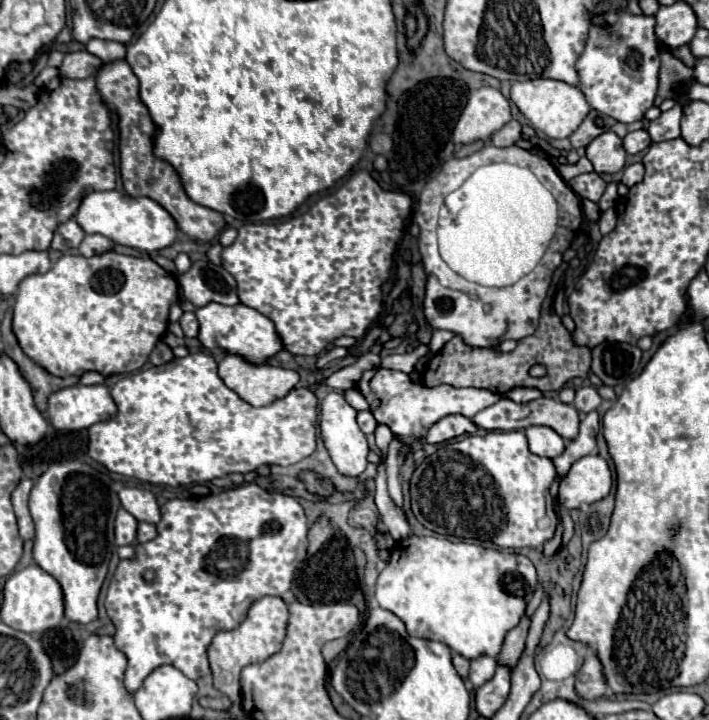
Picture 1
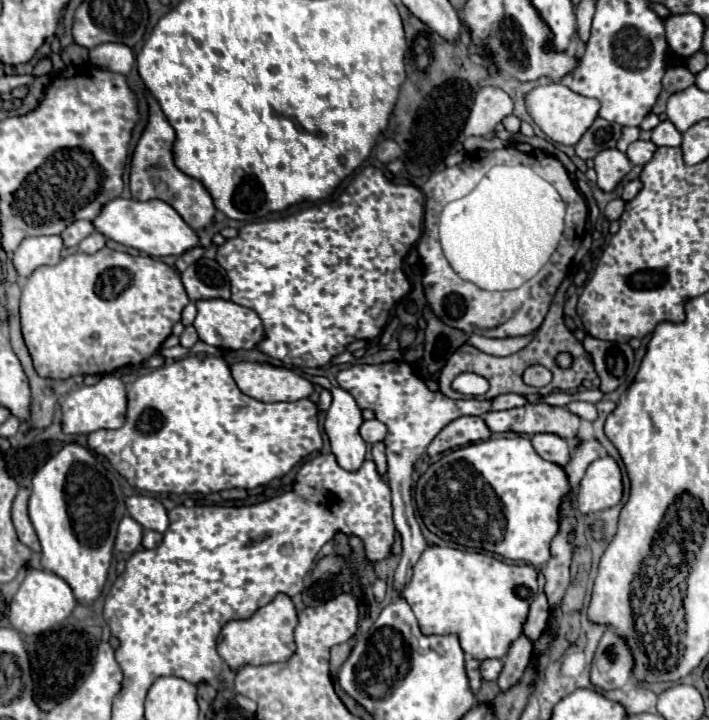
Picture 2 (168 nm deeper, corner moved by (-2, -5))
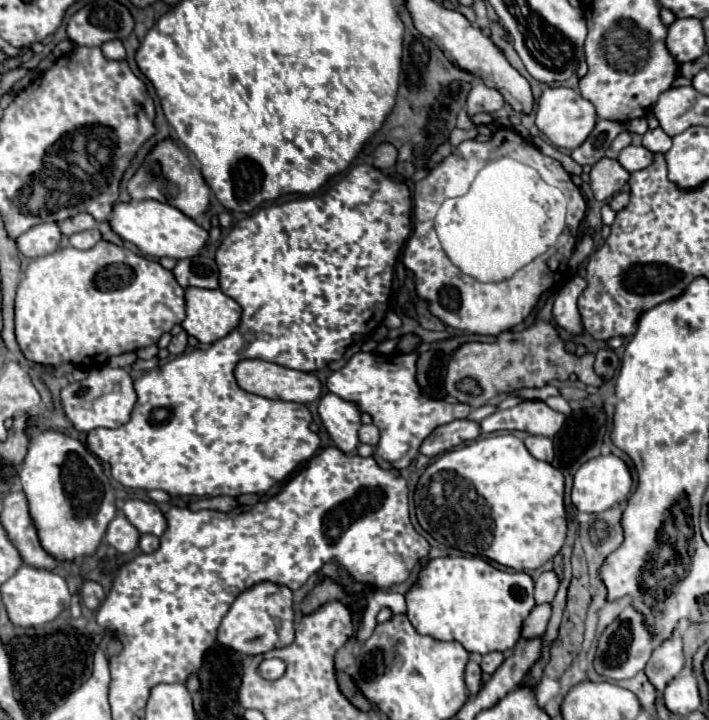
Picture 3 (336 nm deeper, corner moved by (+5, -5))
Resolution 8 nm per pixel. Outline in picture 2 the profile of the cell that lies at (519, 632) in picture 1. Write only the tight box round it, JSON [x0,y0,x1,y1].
[524,594,548,642]

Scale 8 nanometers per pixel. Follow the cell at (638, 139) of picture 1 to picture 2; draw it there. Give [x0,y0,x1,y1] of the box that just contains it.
[626,140,656,166]

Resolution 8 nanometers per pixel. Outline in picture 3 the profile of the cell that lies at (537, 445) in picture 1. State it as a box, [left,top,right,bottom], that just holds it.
[525,436,553,462]

